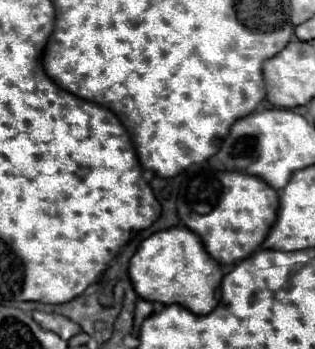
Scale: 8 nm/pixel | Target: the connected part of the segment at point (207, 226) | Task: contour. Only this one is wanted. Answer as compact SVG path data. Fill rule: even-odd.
M209 167L189 173L177 201L181 223L201 237L207 253L219 265L233 265L255 253L277 219L277 207L277 191L265 185L259 177L221 173Z

